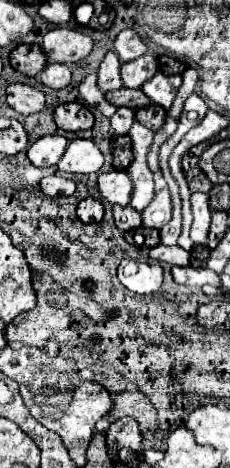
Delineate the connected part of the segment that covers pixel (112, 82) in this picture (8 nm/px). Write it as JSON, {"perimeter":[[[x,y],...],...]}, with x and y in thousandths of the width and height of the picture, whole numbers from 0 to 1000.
{"perimeter":[[[474,109],[457,118],[457,126],[439,130],[439,143],[430,143],[430,186],[439,186],[448,199],[535,186],[535,173],[526,173],[526,160],[517,160],[517,143],[526,143],[517,122],[491,109]]]}

